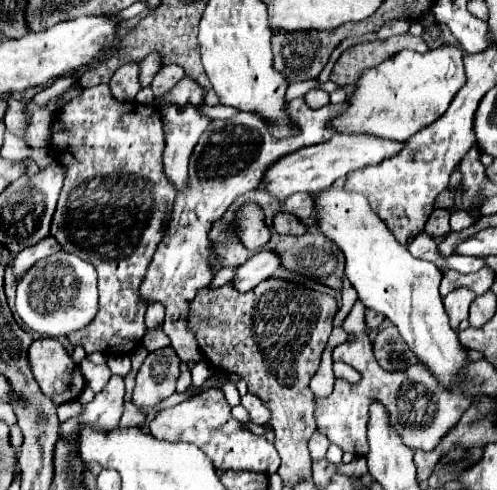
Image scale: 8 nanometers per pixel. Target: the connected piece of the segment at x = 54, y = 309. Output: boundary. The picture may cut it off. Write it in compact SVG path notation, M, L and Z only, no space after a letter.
M64 250L36 262L36 266L32 266L28 274L18 280L16 310L30 330L50 338L68 336L88 326L98 310L96 268L76 254L68 254Z

